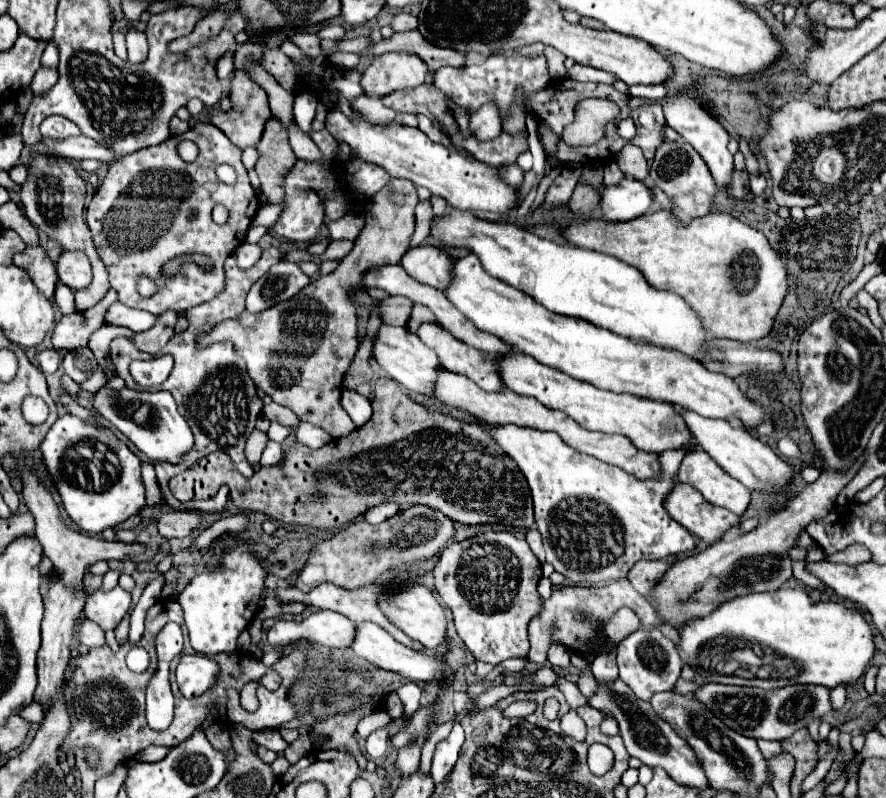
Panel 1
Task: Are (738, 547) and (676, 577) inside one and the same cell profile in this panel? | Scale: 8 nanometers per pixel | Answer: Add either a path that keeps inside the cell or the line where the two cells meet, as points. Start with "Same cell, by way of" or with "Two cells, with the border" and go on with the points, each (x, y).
Same cell, by way of (733, 547)

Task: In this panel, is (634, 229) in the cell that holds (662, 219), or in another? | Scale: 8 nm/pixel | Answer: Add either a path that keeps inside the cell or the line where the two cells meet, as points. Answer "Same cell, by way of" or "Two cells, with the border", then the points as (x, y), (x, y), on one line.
Same cell, by way of (648, 226)

